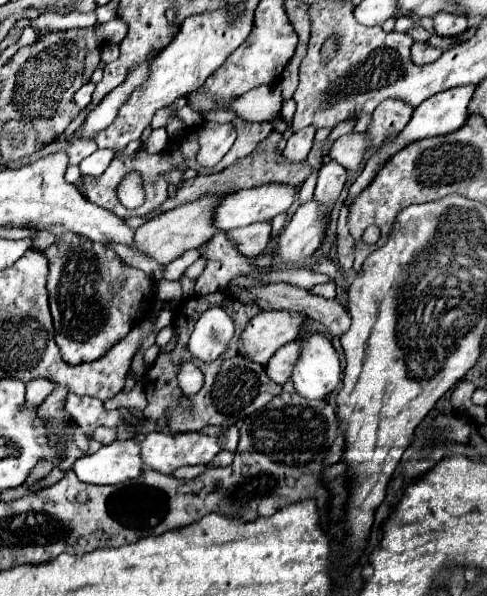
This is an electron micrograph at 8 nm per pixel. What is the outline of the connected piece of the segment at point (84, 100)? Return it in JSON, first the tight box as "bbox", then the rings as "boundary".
{"bbox":[74,81,94,109],"boundary":[[[88,81],[86,85],[82,85],[78,91],[76,91],[76,95],[74,95],[74,99],[76,99],[76,103],[80,105],[80,109],[84,109],[88,103],[90,103],[90,99],[92,99],[92,93],[94,93],[94,83],[92,81]]]}

